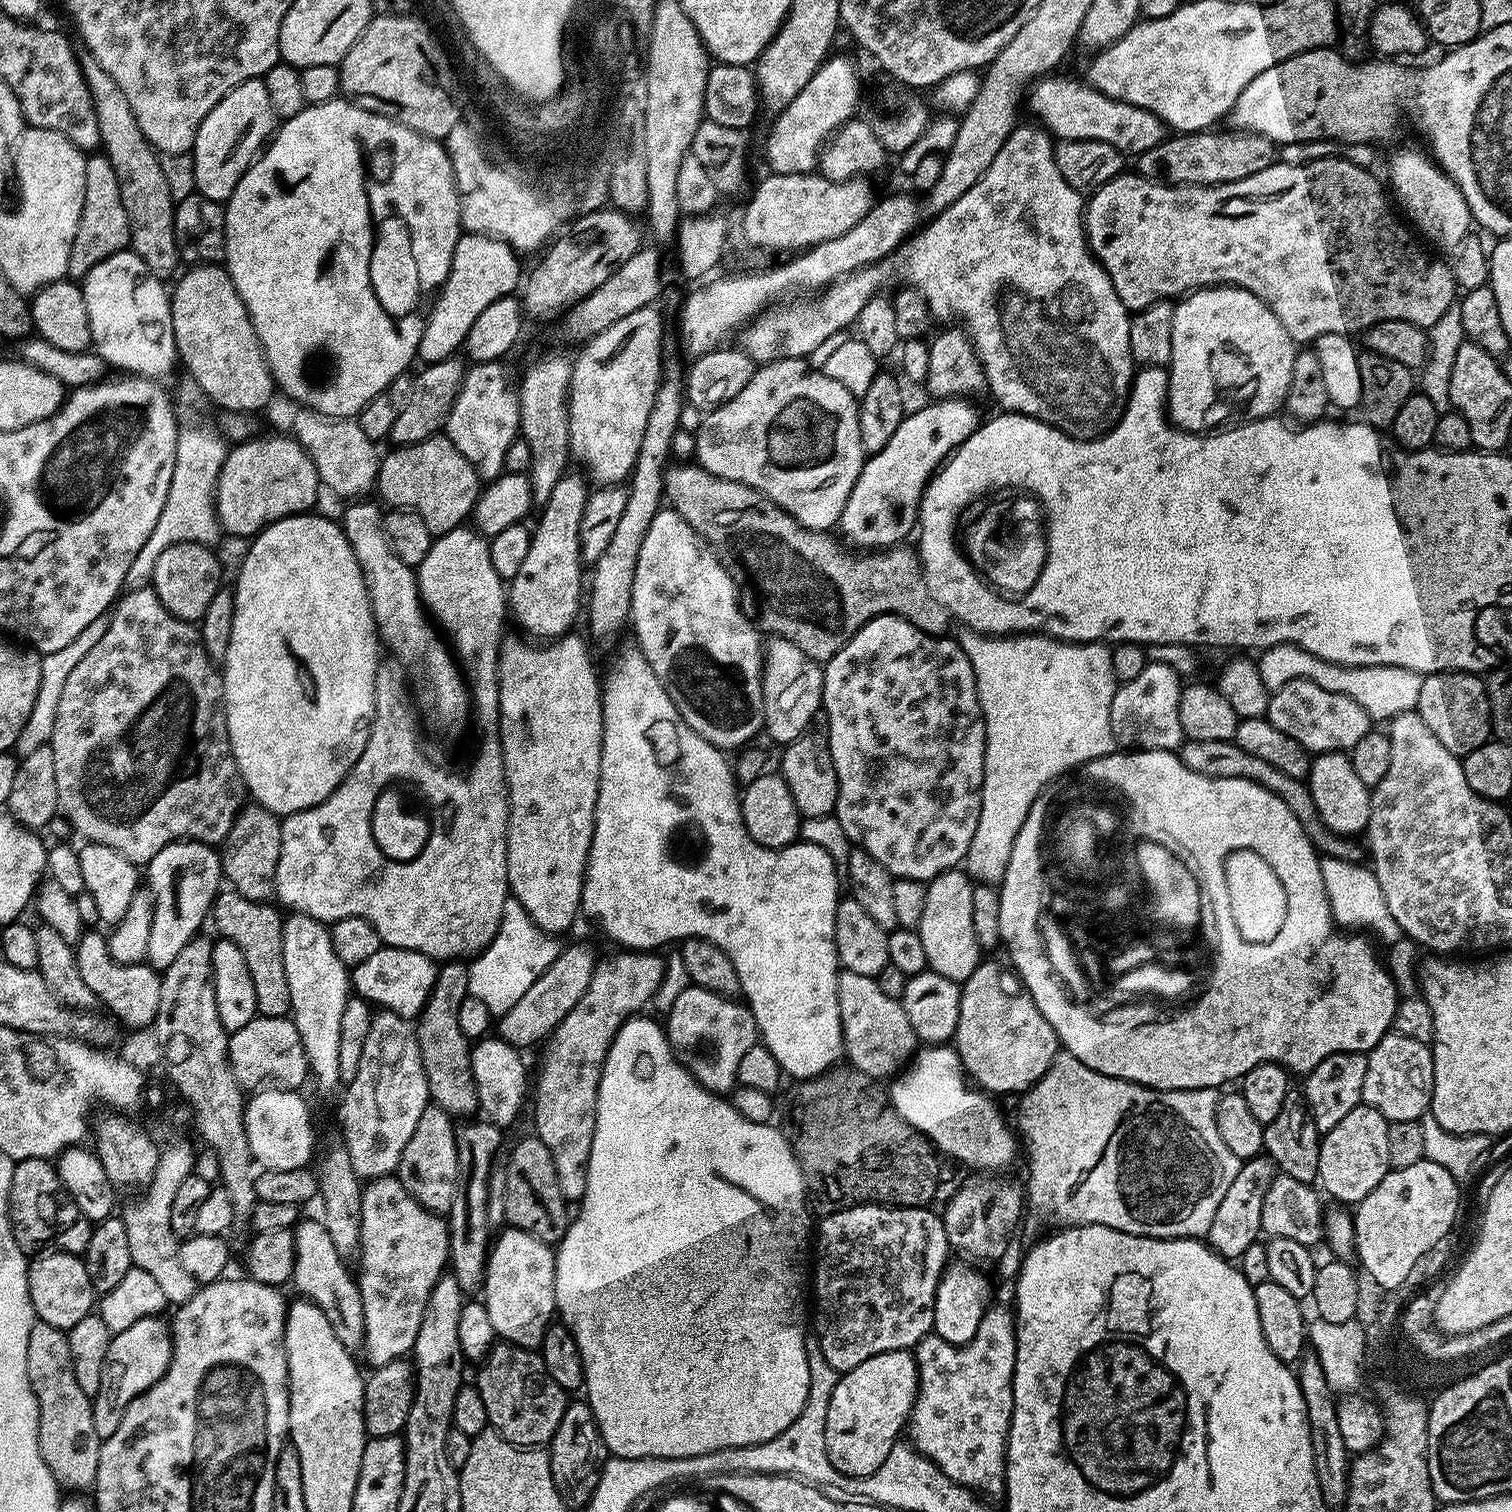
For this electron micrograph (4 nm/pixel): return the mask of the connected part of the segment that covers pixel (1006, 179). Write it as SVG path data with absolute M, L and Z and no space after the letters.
M1017 126L1013 128L1012 133L1006 138L1002 150L998 150L994 162L990 162L986 174L982 174L982 178L978 178L978 182L974 182L974 186L970 186L970 190L966 190L966 194L962 194L962 198L958 198L958 202L954 202L937 216L931 217L915 235L905 240L885 260L879 260L876 264L868 264L865 268L859 268L848 276L840 277L839 280L834 281L811 298L796 298L793 299L796 300L793 304L780 302L775 306L765 308L760 315L752 317L738 333L738 339L740 339L738 344L742 351L757 365L768 364L772 360L806 358L812 350L817 349L826 338L830 337L830 334L838 334L845 331L849 326L855 325L862 306L866 306L866 302L870 302L873 296L883 293L887 284L897 283L896 285L901 284L916 288L920 292L928 307L929 317L933 321L956 321L963 325L967 331L968 339L976 348L976 356L984 367L991 399L996 399L1004 412L1021 412L1024 416L1046 422L1050 426L1062 430L1066 435L1077 436L1080 440L1093 440L1096 436L1104 435L1123 414L1124 406L1128 403L1128 392L1132 388L1134 375L1134 361L1130 350L1132 316L1128 308L1122 306L1122 302L1118 298L1118 290L1114 290L1114 282L1110 282L1106 270L1093 256L1092 249L1088 246L1088 240L1084 236L1085 197L1074 186L1070 186L1070 182L1066 182L1066 178L1062 178L1056 165L1056 149L1053 137L1049 136L1043 127L1035 127Z

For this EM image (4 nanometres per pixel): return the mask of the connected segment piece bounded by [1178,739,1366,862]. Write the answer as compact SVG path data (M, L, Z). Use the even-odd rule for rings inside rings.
M1185 739L1178 749L1178 755L1182 763L1190 770L1194 770L1203 776L1208 776L1211 780L1214 778L1242 778L1243 780L1252 780L1256 784L1261 784L1268 792L1273 792L1298 818L1298 822L1303 826L1305 834L1309 836L1323 855L1357 862L1365 859L1365 849L1361 845L1360 849L1355 844L1357 842L1355 839L1332 832L1322 822L1322 818L1314 806L1314 798L1304 780L1299 780L1282 770L1278 770L1278 766L1270 766L1270 762L1266 762L1263 758L1257 758L1255 754L1246 754L1246 750L1242 750L1242 746L1238 746L1231 740L1204 742L1202 740Z

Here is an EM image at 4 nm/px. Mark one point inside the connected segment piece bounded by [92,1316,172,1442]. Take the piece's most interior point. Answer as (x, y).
(133, 1363)

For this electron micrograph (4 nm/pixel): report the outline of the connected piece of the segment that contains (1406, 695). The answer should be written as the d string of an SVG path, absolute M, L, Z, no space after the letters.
M1275 644L1273 648L1265 648L1259 653L1258 665L1262 682L1269 693L1276 692L1286 682L1291 680L1309 680L1318 686L1322 686L1322 690L1334 690L1334 694L1346 694L1350 698L1354 698L1356 702L1364 710L1366 714L1372 717L1373 721L1388 722L1393 716L1402 714L1403 711L1415 709L1418 702L1418 690L1422 690L1422 682L1424 676L1414 670L1406 670L1402 666L1390 666L1389 664L1367 664L1366 666L1335 664L1334 662L1326 662L1322 658L1318 658L1314 654L1310 654L1306 650L1302 650L1296 644Z

